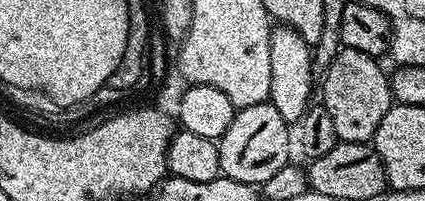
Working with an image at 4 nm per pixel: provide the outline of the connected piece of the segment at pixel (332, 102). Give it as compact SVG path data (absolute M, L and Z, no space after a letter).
M343 47L335 55L331 67L324 70L322 77L325 78L319 81L320 100L331 115L338 141L372 142L379 123L383 123L383 115L387 115L395 103L389 86L390 74L381 70L381 64L378 58L363 55L363 51Z

